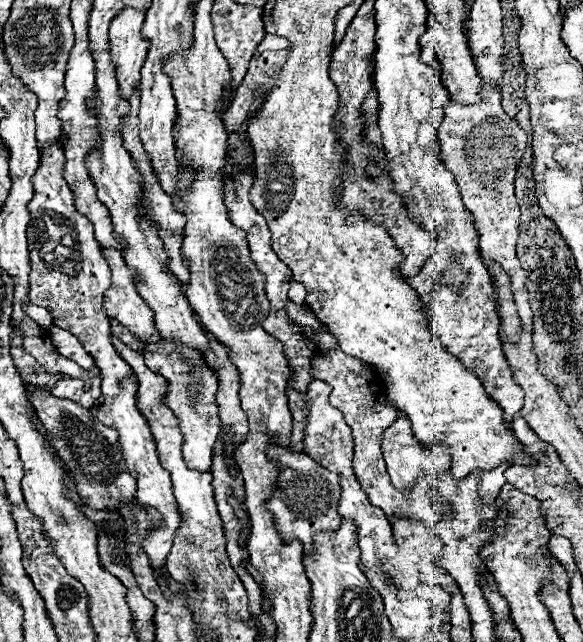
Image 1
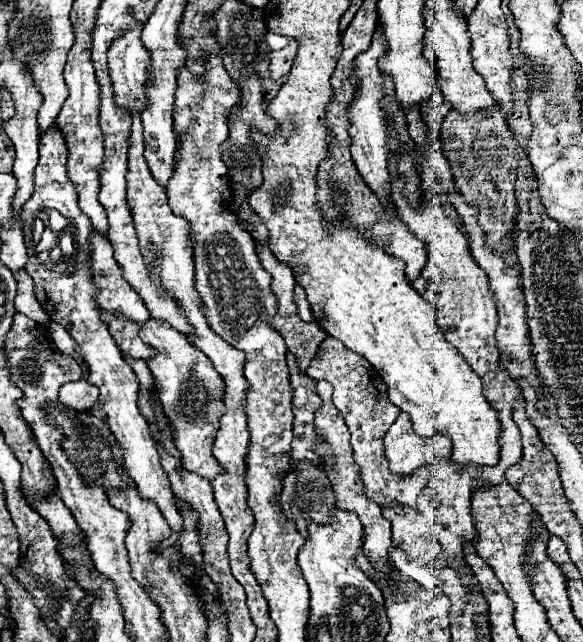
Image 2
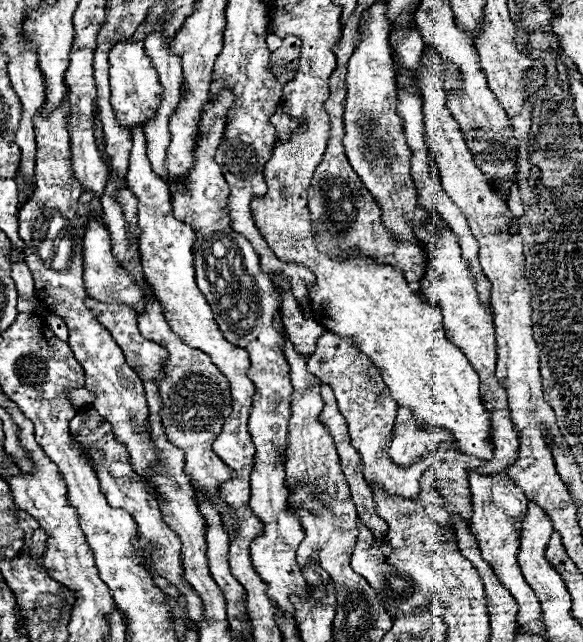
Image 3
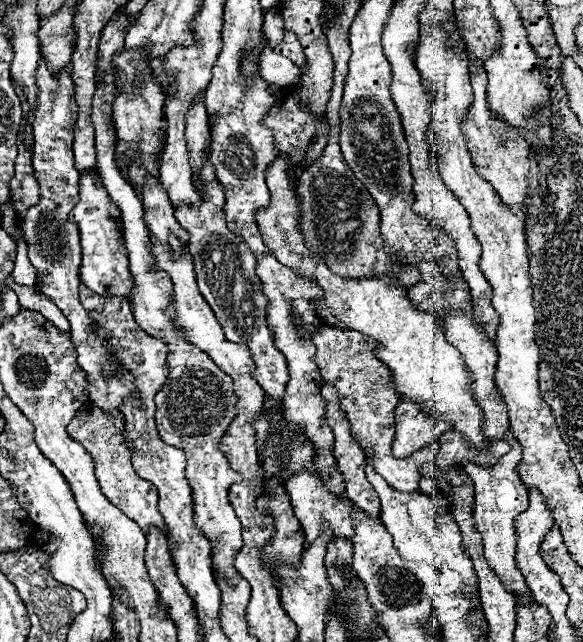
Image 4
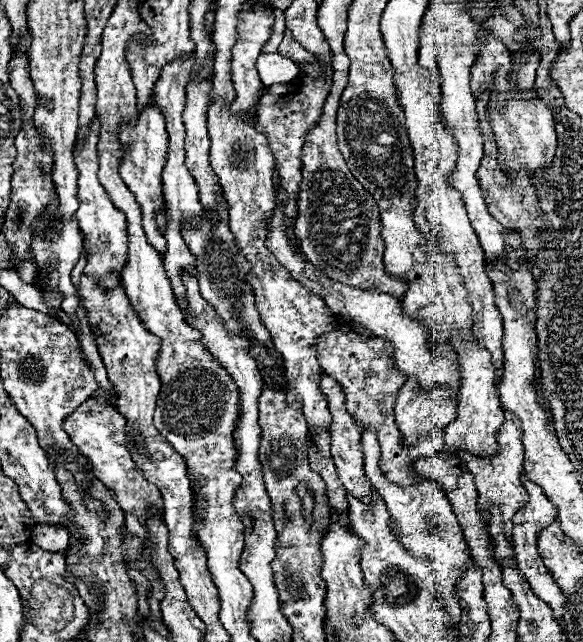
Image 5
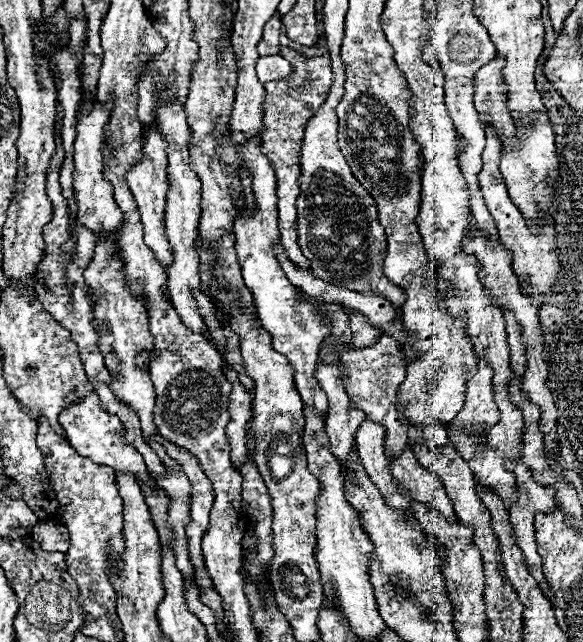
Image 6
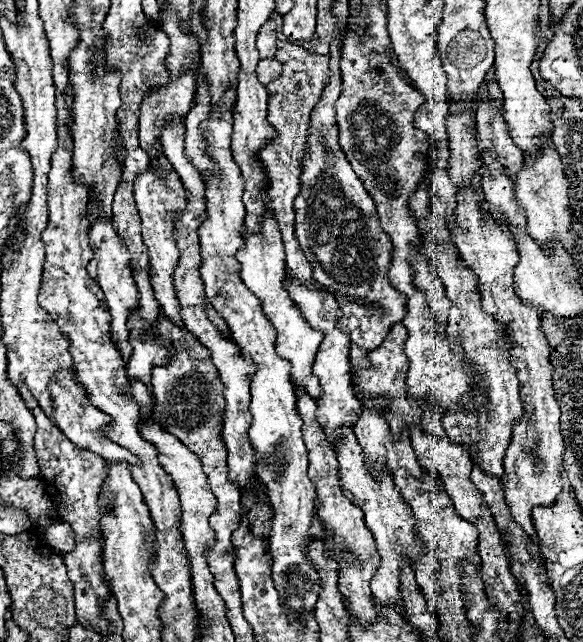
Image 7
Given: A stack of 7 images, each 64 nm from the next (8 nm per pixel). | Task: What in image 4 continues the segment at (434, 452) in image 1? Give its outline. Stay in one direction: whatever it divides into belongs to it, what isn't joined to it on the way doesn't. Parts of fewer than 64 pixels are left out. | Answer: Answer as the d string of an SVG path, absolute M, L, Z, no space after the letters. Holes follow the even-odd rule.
M400 400L396 410L396 438L392 442L392 454L396 458L406 458L412 452L426 448L432 440L440 438L452 426L438 418L428 416L418 404Z

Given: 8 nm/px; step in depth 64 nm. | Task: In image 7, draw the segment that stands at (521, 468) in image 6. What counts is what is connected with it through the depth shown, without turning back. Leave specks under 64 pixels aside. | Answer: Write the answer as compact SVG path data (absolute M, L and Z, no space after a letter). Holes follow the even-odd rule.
M474 94L470 108L464 110L460 104L450 104L450 116L448 116L448 134L450 134L450 174L452 180L460 184L460 200L456 208L456 248L460 252L460 258L466 266L470 266L476 274L478 288L482 294L482 308L484 312L496 314L496 318L504 324L506 334L510 338L510 356L512 366L516 368L518 380L520 380L520 400L524 406L524 416L516 422L512 444L506 450L504 456L504 494L506 504L510 506L512 520L520 524L520 528L528 534L528 552L534 556L534 560L540 560L538 546L536 546L536 532L532 526L532 508L542 506L550 508L552 502L556 502L556 496L562 492L562 436L560 436L560 408L554 400L554 388L552 388L552 366L548 362L550 346L546 340L546 334L540 326L540 312L532 308L530 304L524 304L516 292L514 292L514 278L512 270L518 262L518 252L514 244L514 236L506 226L496 222L494 218L482 220L474 192L470 188L470 174L478 170L484 174L480 154L474 150L474 134L468 128L468 120L476 114L478 94Z

